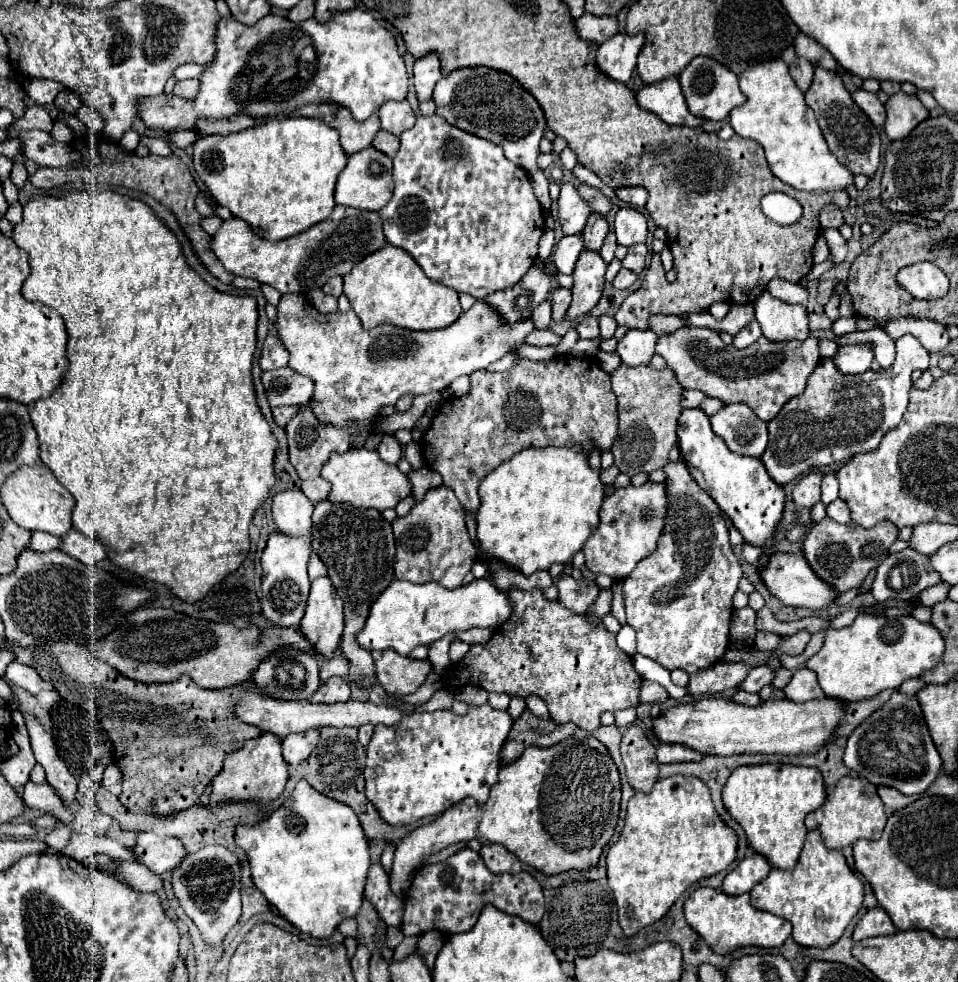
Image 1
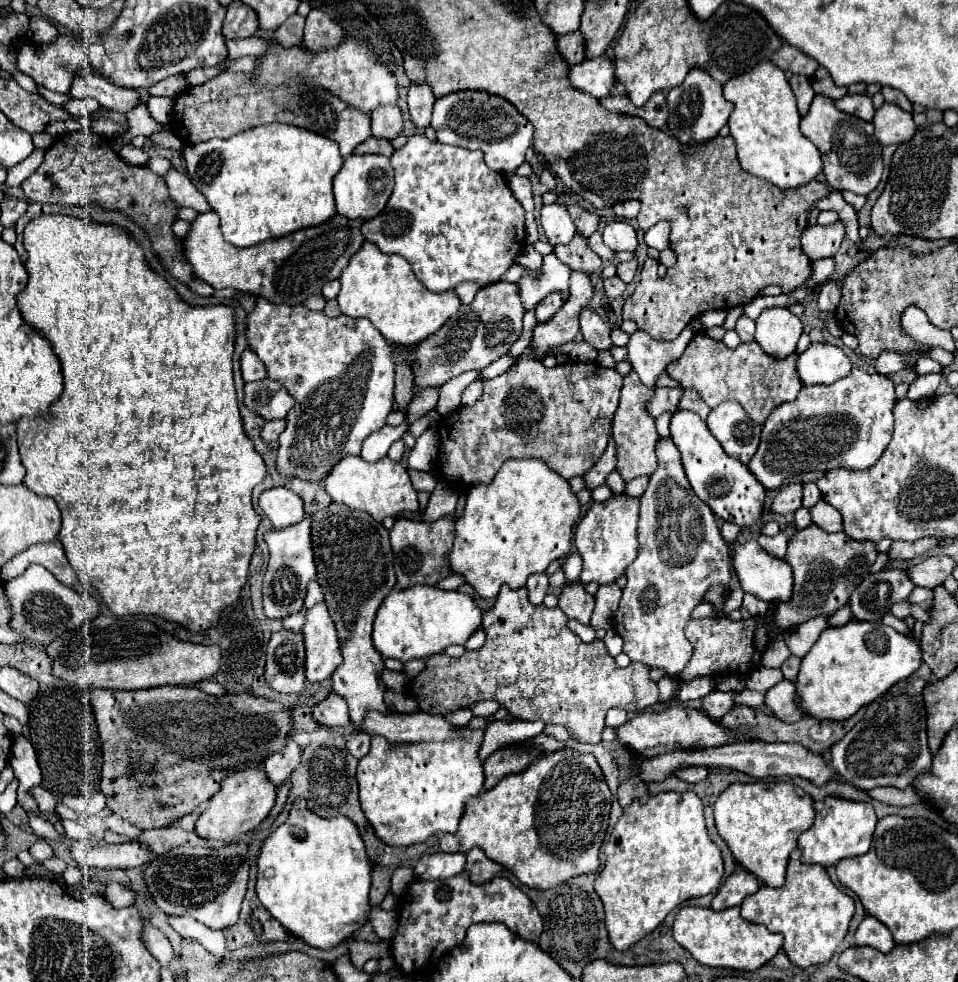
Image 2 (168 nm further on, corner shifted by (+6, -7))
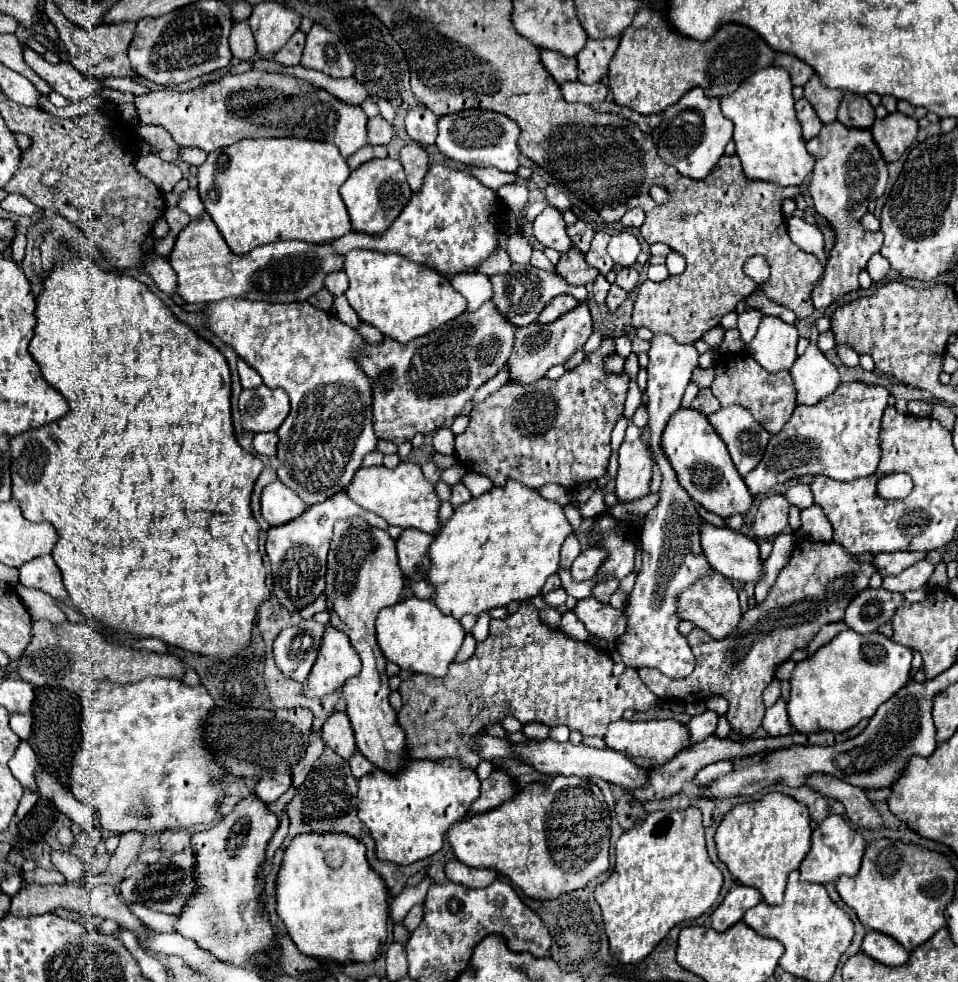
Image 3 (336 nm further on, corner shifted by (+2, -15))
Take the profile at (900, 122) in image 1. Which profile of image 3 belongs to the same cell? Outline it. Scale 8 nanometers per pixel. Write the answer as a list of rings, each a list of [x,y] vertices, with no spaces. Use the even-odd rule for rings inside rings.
[[[900,111],[890,113],[884,119],[876,119],[872,125],[872,137],[876,139],[886,163],[898,161],[902,153],[914,143],[918,135],[918,121],[902,115]]]

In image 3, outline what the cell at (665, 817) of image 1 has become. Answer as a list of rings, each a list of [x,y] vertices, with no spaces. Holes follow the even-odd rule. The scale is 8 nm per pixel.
[[[696,807],[684,811],[656,811],[650,813],[644,821],[636,823],[630,831],[622,833],[616,843],[616,865],[610,877],[596,887],[596,901],[602,909],[604,929],[610,939],[610,953],[616,961],[634,965],[646,959],[650,951],[668,935],[668,931],[684,921],[698,919],[704,915],[722,889],[722,873],[716,865],[710,863],[706,843],[704,843],[704,829],[702,829],[702,815]]]

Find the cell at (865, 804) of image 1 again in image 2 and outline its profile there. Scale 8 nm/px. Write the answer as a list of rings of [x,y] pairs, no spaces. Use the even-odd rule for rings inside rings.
[[[826,797],[824,807],[816,815],[814,825],[810,829],[806,829],[798,839],[798,847],[802,849],[802,861],[820,863],[824,867],[830,867],[830,865],[836,865],[844,857],[866,853],[872,843],[872,833],[874,833],[876,821],[878,819],[876,819],[874,807],[866,801],[848,801],[848,799]]]

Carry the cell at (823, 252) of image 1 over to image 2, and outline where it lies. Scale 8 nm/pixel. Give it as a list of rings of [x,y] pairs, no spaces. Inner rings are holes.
[[[838,221],[836,225],[810,225],[802,235],[802,251],[814,263],[824,257],[834,257],[840,243],[844,239],[844,225]]]

